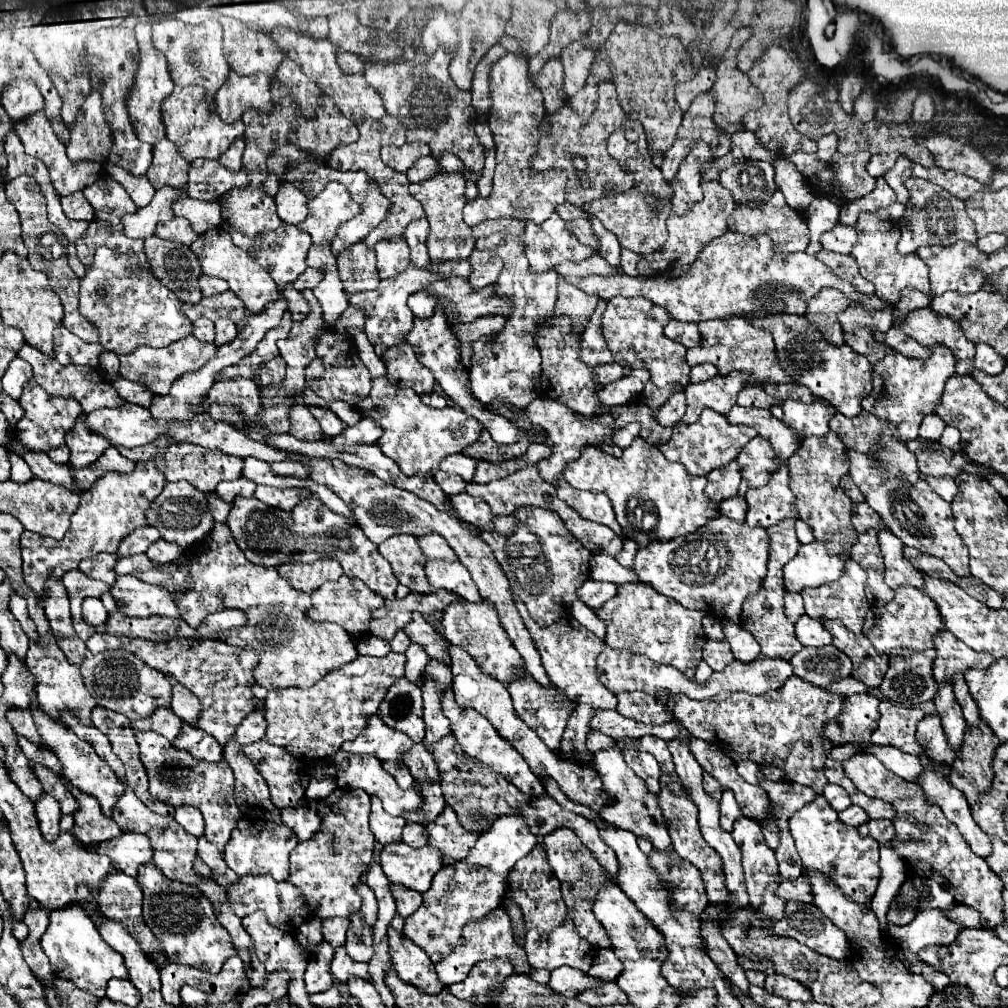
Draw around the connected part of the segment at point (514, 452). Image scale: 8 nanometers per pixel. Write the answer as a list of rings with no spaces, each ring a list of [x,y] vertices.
[[[481,431],[479,439],[473,445],[469,445],[463,453],[473,457],[473,459],[479,459],[479,461],[501,463],[501,461],[521,457],[531,443],[533,443],[533,433],[529,433],[529,437],[525,437],[525,441],[517,441],[513,445],[497,445],[495,441],[491,441],[487,437],[487,431]]]

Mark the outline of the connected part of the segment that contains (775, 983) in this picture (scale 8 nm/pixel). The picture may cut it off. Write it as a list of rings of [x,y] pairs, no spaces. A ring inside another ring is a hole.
[[[769,973],[767,979],[765,979],[765,991],[767,993],[773,993],[773,995],[779,995],[783,999],[797,999],[797,1001],[811,1001],[811,993],[809,989],[805,989],[799,981],[795,979],[789,979],[789,977],[783,977],[783,975],[775,975],[775,973]]]

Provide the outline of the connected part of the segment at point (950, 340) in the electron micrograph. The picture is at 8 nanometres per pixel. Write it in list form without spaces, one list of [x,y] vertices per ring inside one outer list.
[[[933,309],[911,311],[901,323],[893,323],[895,329],[901,329],[917,343],[925,347],[947,345],[955,359],[969,359],[975,353],[975,345],[965,339],[961,327],[947,315],[939,315]]]

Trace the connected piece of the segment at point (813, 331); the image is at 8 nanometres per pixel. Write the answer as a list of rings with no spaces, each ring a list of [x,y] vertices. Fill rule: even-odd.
[[[783,313],[751,323],[773,335],[779,365],[785,373],[789,373],[789,377],[793,377],[795,383],[809,387],[813,395],[823,397],[847,417],[855,417],[857,413],[861,413],[861,401],[873,389],[873,367],[863,355],[857,355],[849,345],[831,345],[829,341],[825,341],[823,333],[803,315]]]

